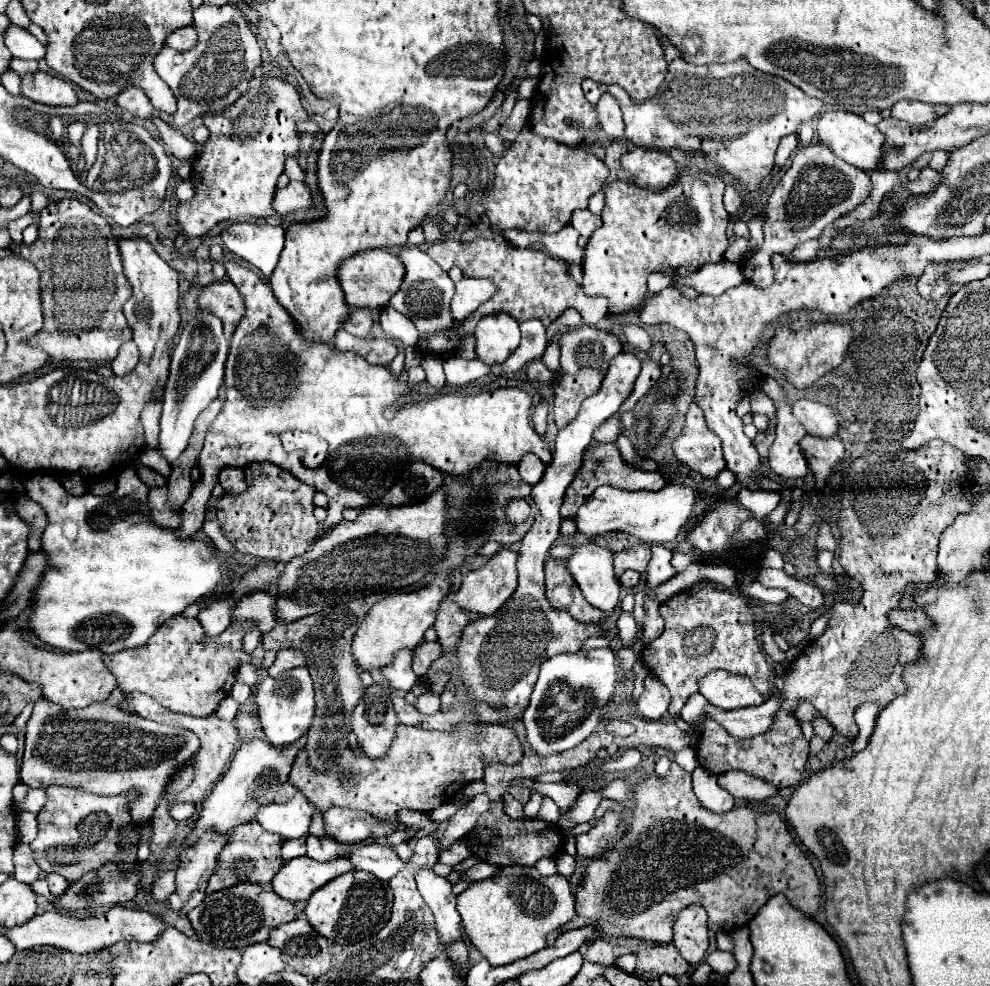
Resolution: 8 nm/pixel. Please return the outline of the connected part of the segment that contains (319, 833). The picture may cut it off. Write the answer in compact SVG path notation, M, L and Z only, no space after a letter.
M315 808L314 812L315 813L313 814L313 819L310 825L309 833L315 834L317 837L324 837L326 836L326 833L324 830L322 814L320 810L318 810L318 808Z

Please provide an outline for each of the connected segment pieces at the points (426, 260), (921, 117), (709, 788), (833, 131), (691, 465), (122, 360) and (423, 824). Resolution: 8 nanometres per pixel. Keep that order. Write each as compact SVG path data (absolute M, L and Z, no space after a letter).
M404 248L404 252L400 252L398 256L406 268L406 276L404 276L400 290L390 298L390 306L414 322L414 326L418 330L418 342L422 344L432 334L452 328L454 318L450 312L450 302L454 296L454 282L450 280L448 272L442 270L420 248Z
M900 100L892 108L892 116L896 120L904 120L910 124L926 124L946 112L950 112L948 106L932 106L932 104L922 104L922 102L914 102L914 100Z
M702 766L694 768L692 786L694 786L694 794L696 794L698 802L706 810L716 812L716 814L724 814L734 808L734 798L724 788L718 788L716 776L706 772Z
M826 112L818 118L818 138L822 144L826 144L838 158L846 160L848 164L854 164L862 170L874 168L878 164L878 152L882 148L882 132L868 124L862 116L852 112Z
M696 400L688 406L684 428L672 442L672 452L682 466L702 474L704 478L716 478L726 466L721 440L712 430L708 430L702 408Z
M128 340L128 342L124 342L124 344L120 346L118 356L110 362L110 368L112 368L112 372L114 372L116 376L124 376L124 374L128 374L136 364L138 364L138 348L136 348L136 344L134 344L132 340Z
M400 810L398 812L398 820L402 822L402 824L406 824L406 826L420 826L422 830L426 830L426 832L432 832L434 830L434 824L430 824L428 822L428 816L426 814L422 814L422 812L414 812L414 810Z

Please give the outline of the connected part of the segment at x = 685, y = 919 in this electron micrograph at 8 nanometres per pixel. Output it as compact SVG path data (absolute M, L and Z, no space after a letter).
M690 906L680 912L674 924L674 946L690 966L700 964L702 956L708 950L708 928L704 908Z

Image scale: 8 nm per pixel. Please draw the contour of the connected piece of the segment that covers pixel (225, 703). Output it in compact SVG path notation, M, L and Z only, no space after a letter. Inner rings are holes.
M227 696L219 704L215 714L223 720L232 721L237 715L239 709L239 704L230 696Z

